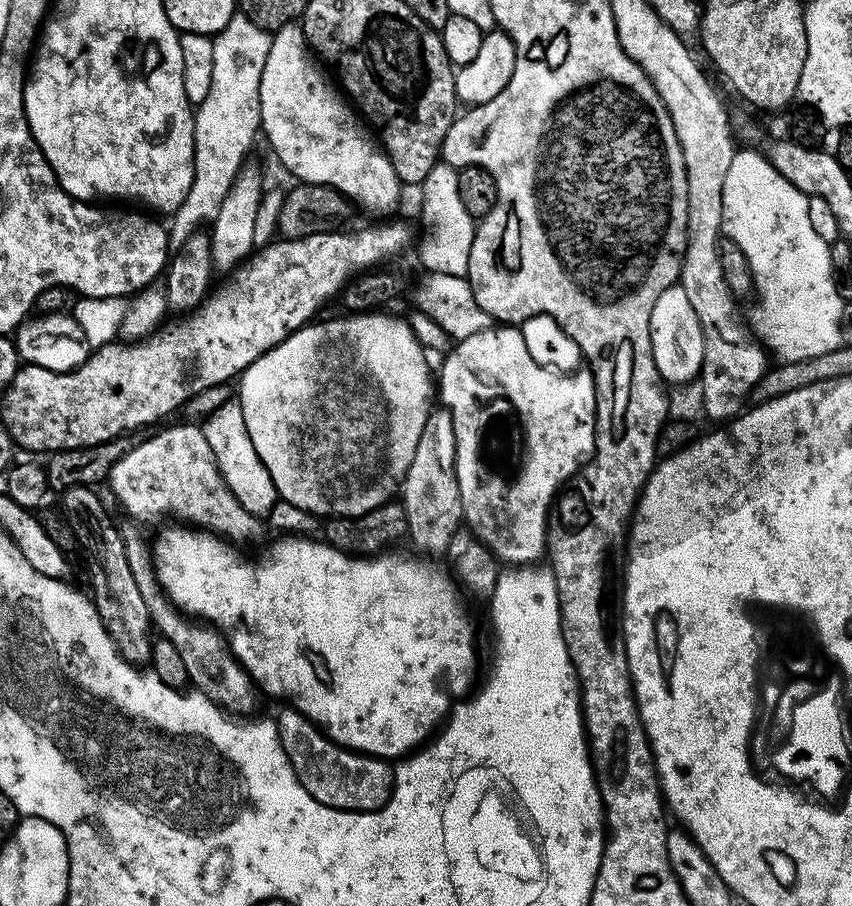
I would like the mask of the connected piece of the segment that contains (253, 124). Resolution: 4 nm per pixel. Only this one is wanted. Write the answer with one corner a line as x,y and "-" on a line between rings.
237,14
232,17
232,21
225,26
220,32
217,32
212,45
214,46
214,78
210,78
210,94
206,94
206,98
202,103
195,109
194,112
194,178
192,179
192,185
190,190
186,194
186,198
182,202
182,206
177,208
174,215
171,217
172,224
170,223
170,231
168,233
168,242
173,249
179,250
184,247
186,238
192,235
193,232
197,231
201,227
200,224
204,219
212,218
216,215
219,210
219,206
223,199
226,198
227,192
231,188
231,184
234,183
237,173
249,157
248,151
252,148
252,143
256,140
256,132
261,131
260,127
260,83
262,82
262,70
266,66
266,58
270,54
270,46
272,45
272,38
269,29
260,28
254,22
250,22
250,18
246,18
243,14

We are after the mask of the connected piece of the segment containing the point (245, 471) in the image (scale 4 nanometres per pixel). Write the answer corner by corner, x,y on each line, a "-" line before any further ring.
232,398
220,405
202,427
210,450
215,456
220,475
223,476
224,482
228,484
229,490
236,496
238,502
247,506
273,505
278,500
276,488
266,466
258,458
258,450
254,450
254,442
250,442
250,434
246,430
240,402

